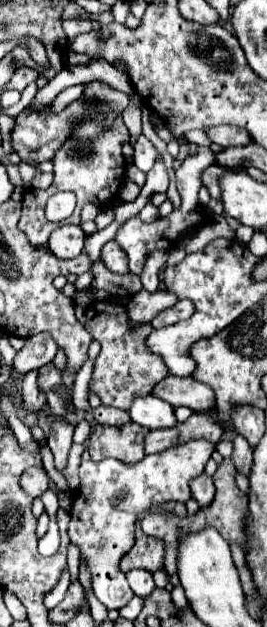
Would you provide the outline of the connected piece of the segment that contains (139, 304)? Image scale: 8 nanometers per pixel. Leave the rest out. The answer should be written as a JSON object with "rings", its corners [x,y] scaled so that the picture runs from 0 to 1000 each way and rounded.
{"rings":[[[524,463],[517,469],[494,472],[494,478],[472,485],[472,498],[479,498],[479,517],[487,520],[517,520],[517,517],[562,517],[569,507],[584,507],[584,501],[599,501],[607,494],[622,494],[629,488],[644,488],[667,475],[637,466],[584,466],[562,469],[547,463]]]}

